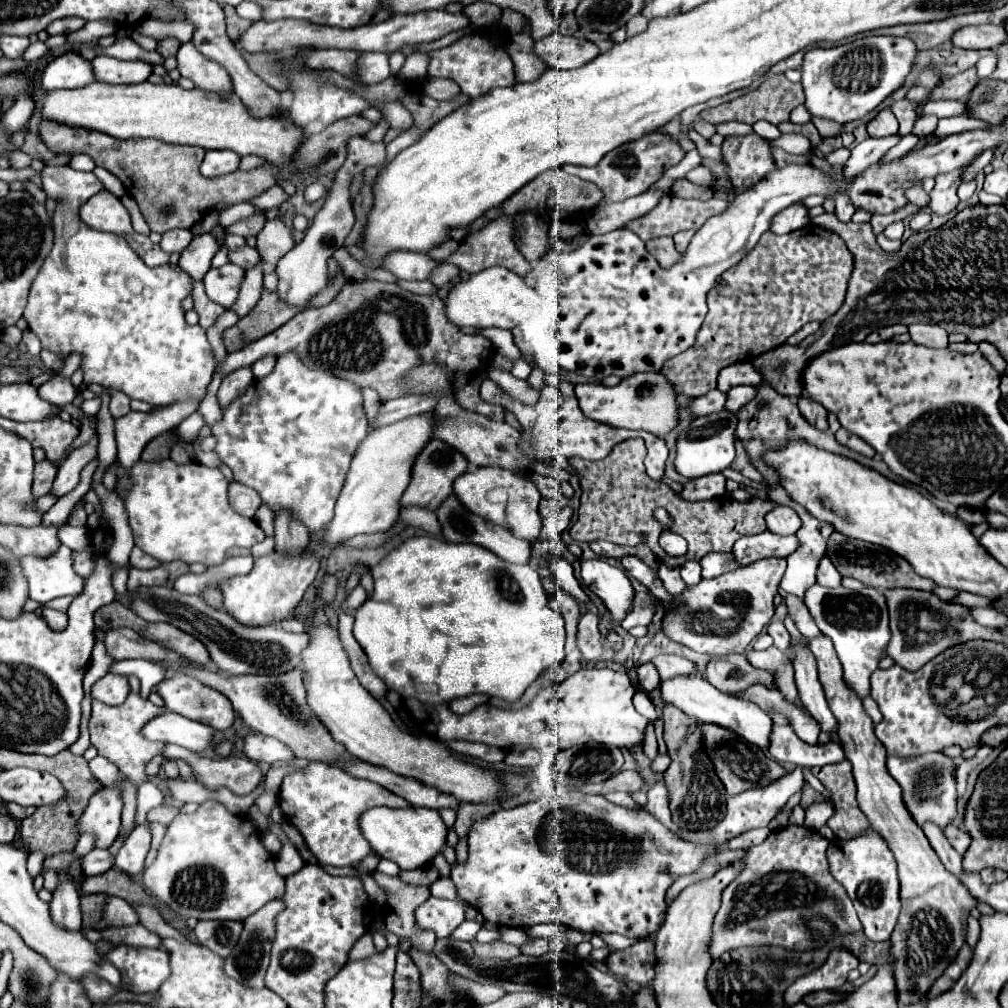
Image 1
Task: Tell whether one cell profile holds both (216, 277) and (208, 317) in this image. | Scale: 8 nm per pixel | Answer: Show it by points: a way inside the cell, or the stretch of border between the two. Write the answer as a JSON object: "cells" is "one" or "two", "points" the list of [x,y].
{"cells":"two","points":[[202,281],[204,282],[205,292],[207,293],[207,296],[213,302],[216,302],[217,304],[224,306],[226,309]]}

